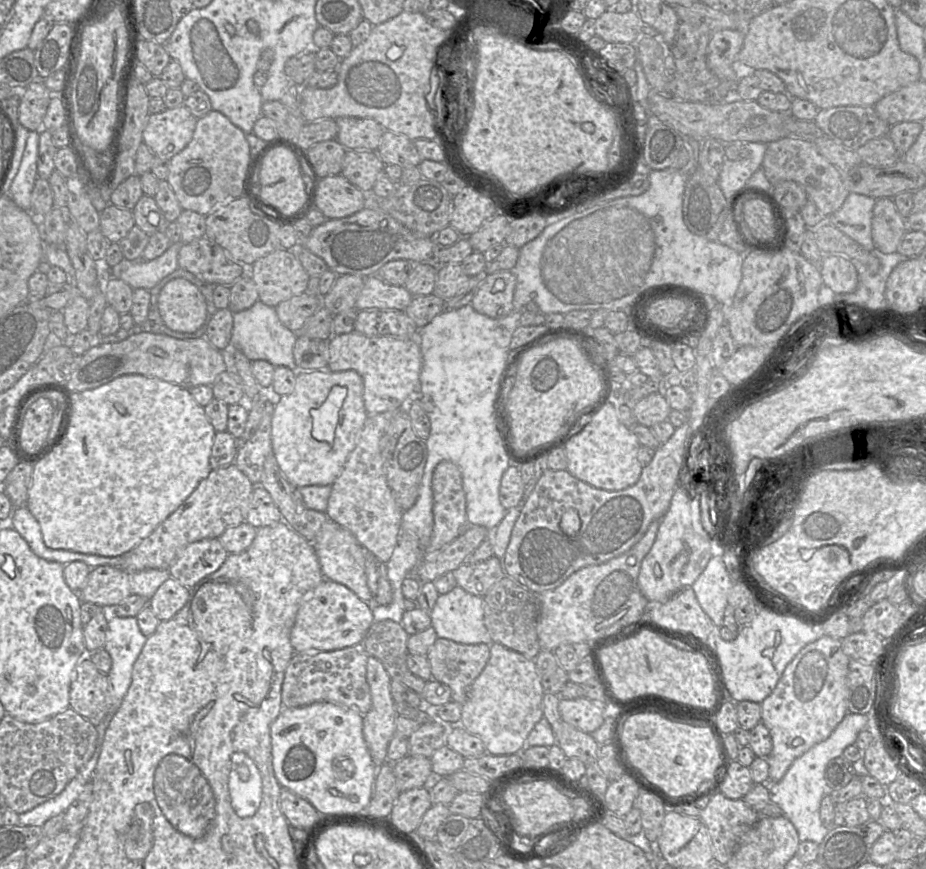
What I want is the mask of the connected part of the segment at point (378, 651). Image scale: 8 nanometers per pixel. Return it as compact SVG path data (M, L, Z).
M386 619L372 623L362 644L369 656L382 663L391 679L421 695L426 681L413 675L407 667L408 637L401 623Z

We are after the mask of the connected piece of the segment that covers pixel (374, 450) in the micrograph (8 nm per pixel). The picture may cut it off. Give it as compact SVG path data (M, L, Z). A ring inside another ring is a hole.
M394 411L367 417L354 450L331 485L325 511L330 520L350 531L365 550L381 563L389 561L397 545L404 512L391 494L380 452L380 440L386 425L391 420L392 412Z

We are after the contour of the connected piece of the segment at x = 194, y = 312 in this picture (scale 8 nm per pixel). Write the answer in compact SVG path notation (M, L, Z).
M176 278L161 289L158 308L164 323L180 333L194 333L205 322L206 300L201 291L190 281Z

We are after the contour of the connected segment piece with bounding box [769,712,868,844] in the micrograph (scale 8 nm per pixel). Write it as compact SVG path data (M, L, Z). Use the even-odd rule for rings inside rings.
M847 713L830 736L814 745L791 764L783 778L771 783L770 801L780 807L785 816L795 827L799 841L811 841L820 844L829 829L820 820L820 805L823 797L829 793L825 783L825 770L828 762L842 756L846 747L854 744L857 735L865 729L868 721L866 714Z

